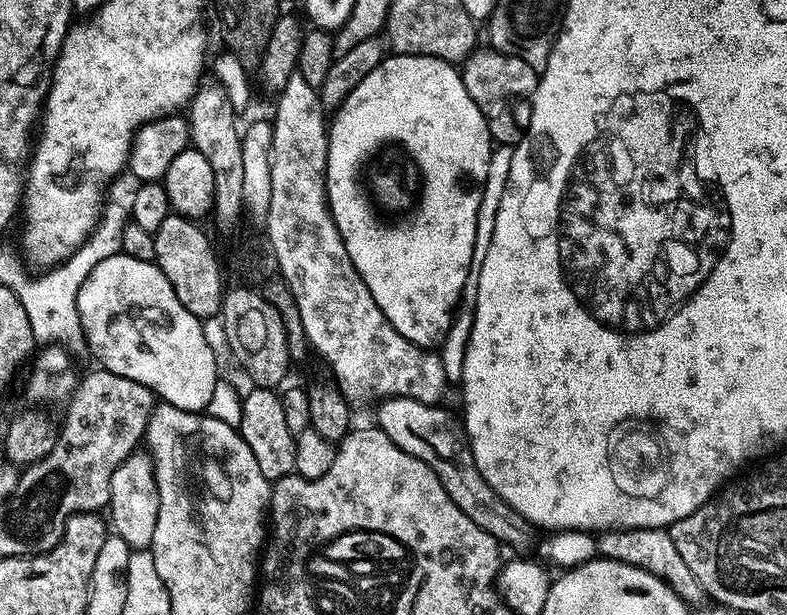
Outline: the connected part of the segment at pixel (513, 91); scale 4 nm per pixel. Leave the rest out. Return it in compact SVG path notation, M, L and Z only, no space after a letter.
M477 46L462 62L460 77L470 98L474 98L474 106L482 110L482 118L486 118L493 141L497 145L515 146L525 133L521 117L520 120L516 117L516 103L519 100L527 101L535 94L538 73L526 66L522 58L507 56L491 46Z

